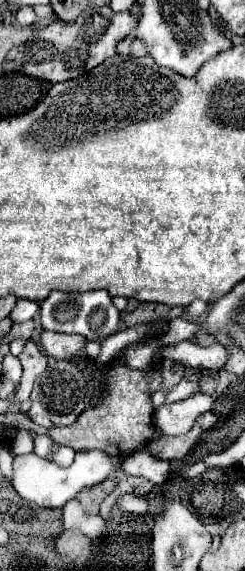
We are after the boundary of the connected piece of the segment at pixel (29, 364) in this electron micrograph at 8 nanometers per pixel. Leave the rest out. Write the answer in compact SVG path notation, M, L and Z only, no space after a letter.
M29 339L25 343L23 353L19 355L19 361L23 365L23 377L21 377L19 389L23 389L25 393L31 393L31 377L39 377L47 369L47 357L41 351L41 347L33 339Z

